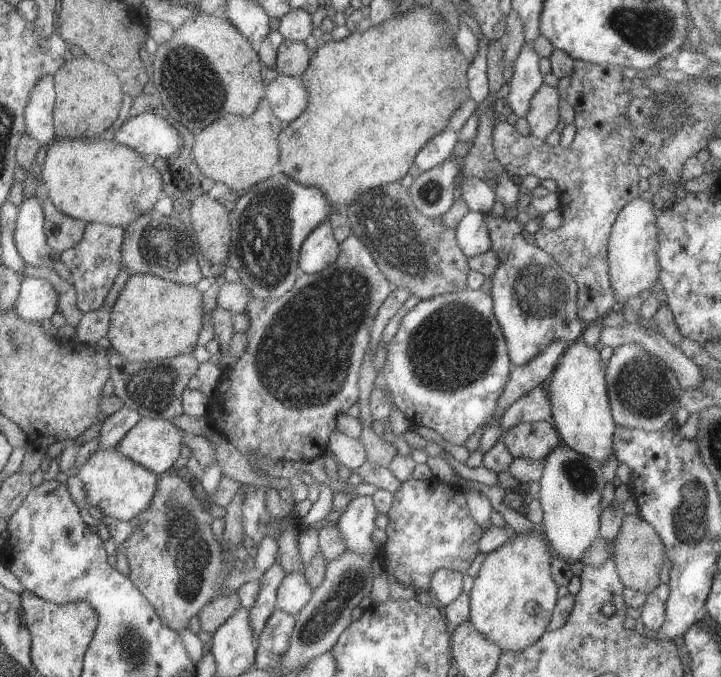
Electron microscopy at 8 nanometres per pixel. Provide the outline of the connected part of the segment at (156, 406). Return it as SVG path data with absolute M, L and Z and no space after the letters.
M110 349L108 354L113 364L111 378L116 386L116 394L130 408L139 410L144 419L161 418L173 421L186 414L183 394L189 389L190 380L199 374L202 364L194 353L135 363L127 361L114 349Z

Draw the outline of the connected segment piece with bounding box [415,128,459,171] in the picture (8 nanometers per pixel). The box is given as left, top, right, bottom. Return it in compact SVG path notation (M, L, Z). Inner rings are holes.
M448 128L436 135L424 146L423 150L416 155L415 164L420 171L430 171L431 168L442 164L450 158L456 142L459 141L459 133Z

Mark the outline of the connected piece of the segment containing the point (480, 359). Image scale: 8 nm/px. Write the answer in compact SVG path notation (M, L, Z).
M467 286L457 293L422 299L408 311L388 349L384 375L395 404L408 416L411 424L427 426L449 443L464 445L464 441L480 426L495 419L498 399L504 392L514 365L490 295Z

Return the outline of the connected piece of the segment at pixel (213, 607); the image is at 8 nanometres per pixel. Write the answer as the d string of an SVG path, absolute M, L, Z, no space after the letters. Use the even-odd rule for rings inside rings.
M238 591L214 600L200 614L202 630L217 633L242 607Z

